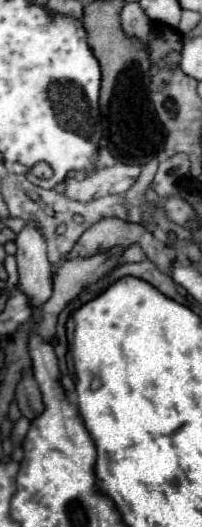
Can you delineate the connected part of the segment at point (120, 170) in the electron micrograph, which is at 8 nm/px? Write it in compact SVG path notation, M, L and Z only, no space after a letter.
M121 165L121 167L107 167L91 177L85 177L83 181L67 179L65 195L69 199L87 203L91 199L99 199L103 195L123 195L131 183L137 179L139 167L135 165Z

